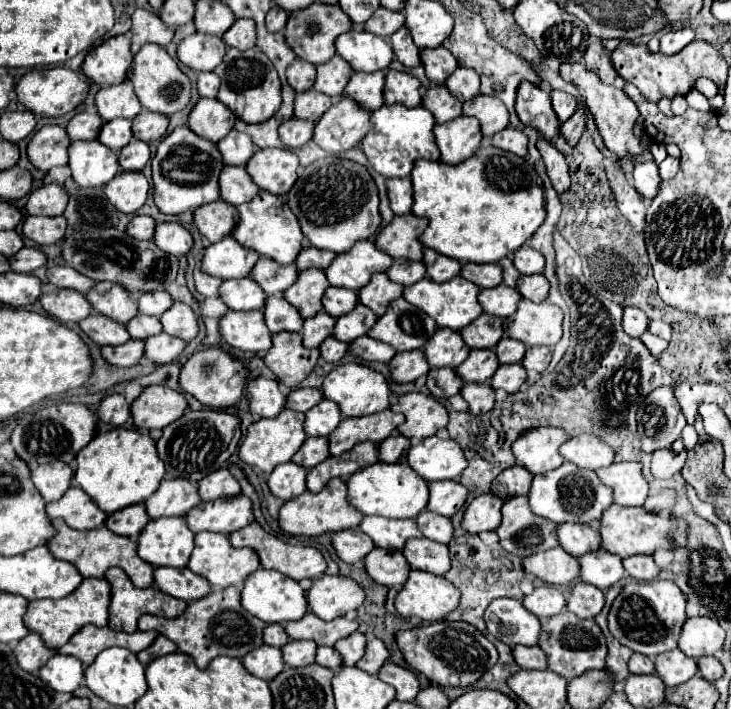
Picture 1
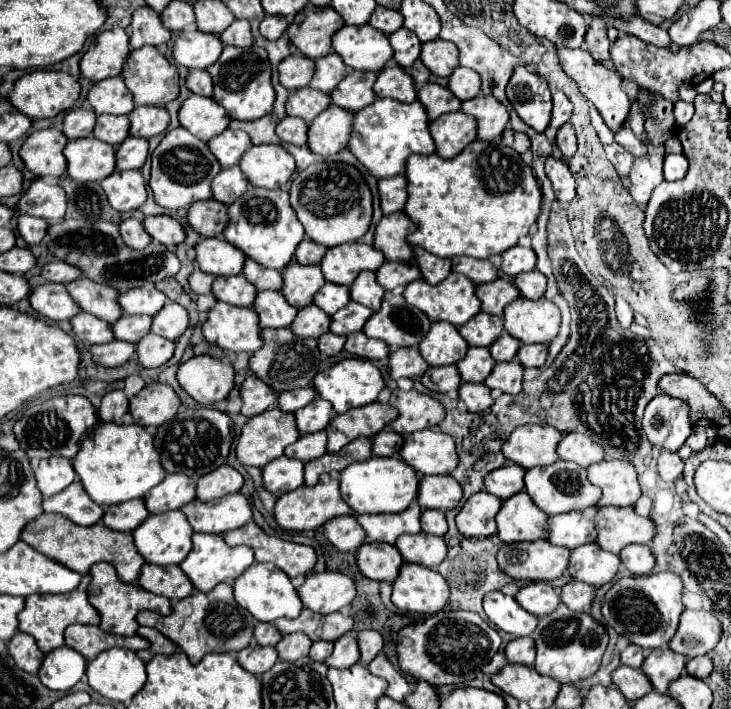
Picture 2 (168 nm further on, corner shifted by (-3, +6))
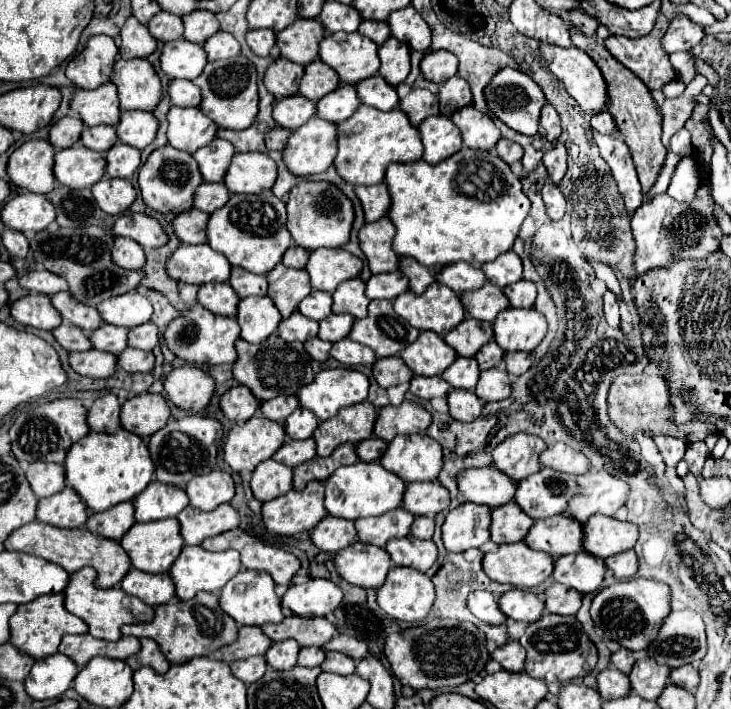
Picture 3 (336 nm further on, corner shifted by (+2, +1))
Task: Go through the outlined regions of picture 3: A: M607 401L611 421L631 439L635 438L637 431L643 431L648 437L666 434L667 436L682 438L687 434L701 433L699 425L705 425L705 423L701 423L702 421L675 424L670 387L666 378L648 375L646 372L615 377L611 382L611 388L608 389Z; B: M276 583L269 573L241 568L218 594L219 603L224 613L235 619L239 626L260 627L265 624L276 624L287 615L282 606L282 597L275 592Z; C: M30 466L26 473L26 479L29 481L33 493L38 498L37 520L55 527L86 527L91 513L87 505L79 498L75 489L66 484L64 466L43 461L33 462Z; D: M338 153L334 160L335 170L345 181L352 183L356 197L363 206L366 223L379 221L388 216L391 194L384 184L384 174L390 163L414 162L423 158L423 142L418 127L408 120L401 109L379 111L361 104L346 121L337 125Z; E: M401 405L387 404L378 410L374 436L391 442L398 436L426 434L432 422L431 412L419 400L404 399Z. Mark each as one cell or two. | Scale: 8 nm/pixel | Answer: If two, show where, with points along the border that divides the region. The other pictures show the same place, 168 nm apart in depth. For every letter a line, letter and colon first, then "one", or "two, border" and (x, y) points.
A: one
B: one
C: two, border (67, 485), (55, 494), (38, 499)
D: two, border (383, 183), (368, 185), (354, 186)
E: one

